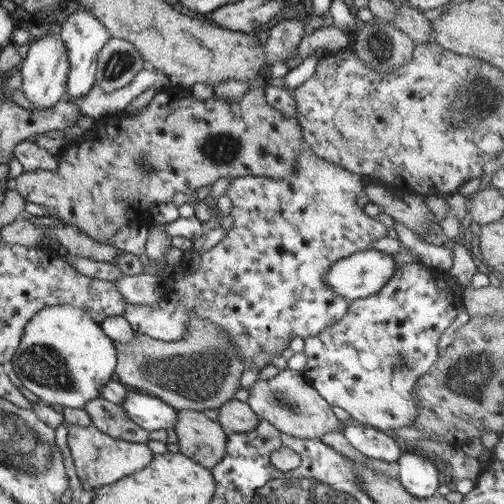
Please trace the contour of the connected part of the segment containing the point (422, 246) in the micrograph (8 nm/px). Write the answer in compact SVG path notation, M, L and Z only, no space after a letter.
M395 222L393 228L398 236L398 242L407 246L409 250L413 250L416 257L419 258L419 262L426 267L443 272L447 272L451 268L453 260L451 246L440 242L423 241L415 236L409 228L399 224L399 222Z

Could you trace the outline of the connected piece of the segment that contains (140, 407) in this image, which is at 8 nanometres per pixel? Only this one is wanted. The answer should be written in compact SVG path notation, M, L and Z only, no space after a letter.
M131 390L119 406L134 423L147 431L173 429L177 423L178 412L173 407L159 398L135 390Z

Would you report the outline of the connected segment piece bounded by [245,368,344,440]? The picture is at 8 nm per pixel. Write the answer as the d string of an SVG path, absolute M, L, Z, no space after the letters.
M281 369L277 375L268 380L256 378L253 386L247 390L249 396L245 403L250 410L259 420L269 422L279 433L313 440L313 438L321 438L328 432L341 429L344 425L335 418L331 406L320 398L319 394L303 378L302 371Z

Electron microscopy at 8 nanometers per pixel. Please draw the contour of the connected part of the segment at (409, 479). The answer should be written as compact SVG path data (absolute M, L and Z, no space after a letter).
M403 453L396 461L397 480L413 498L429 498L436 494L436 488L443 479L441 465L434 460L425 459L421 455Z

